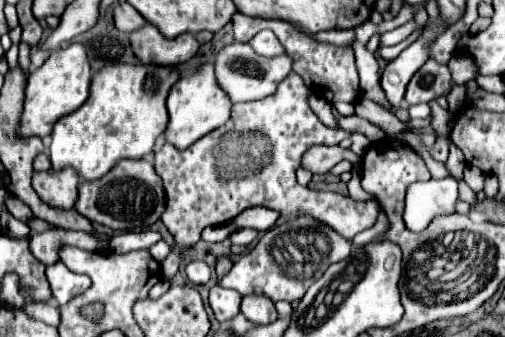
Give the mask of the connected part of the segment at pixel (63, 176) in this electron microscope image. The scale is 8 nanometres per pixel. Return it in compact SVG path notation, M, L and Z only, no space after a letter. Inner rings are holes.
M73 169L63 171L47 171L33 175L33 189L51 207L69 211L77 203L77 187L79 175Z

